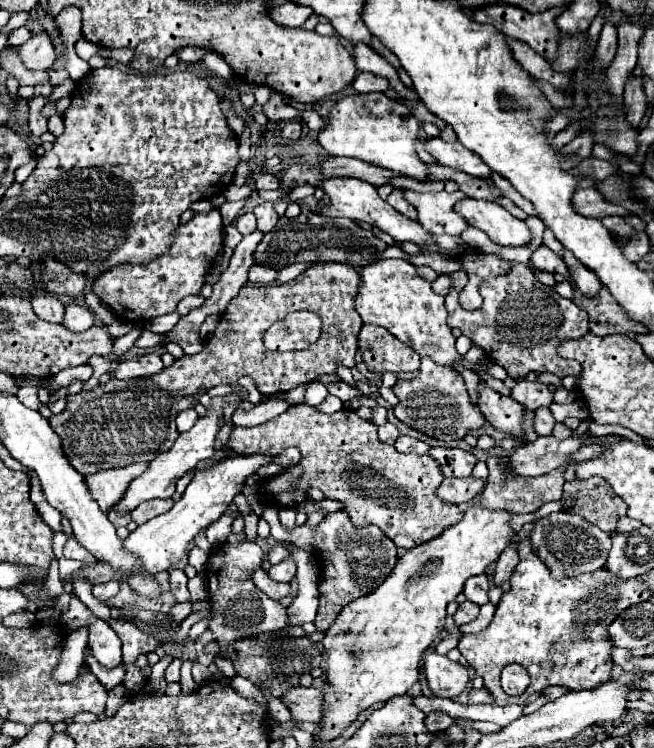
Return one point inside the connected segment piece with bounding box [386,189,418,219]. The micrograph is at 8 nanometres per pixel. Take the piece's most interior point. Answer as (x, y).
(395, 199)

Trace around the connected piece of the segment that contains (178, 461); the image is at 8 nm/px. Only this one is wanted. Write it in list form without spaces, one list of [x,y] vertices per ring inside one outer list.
[[[214,397],[212,399],[214,407],[208,409],[208,417],[202,417],[196,421],[196,425],[188,431],[188,433],[182,433],[176,443],[172,445],[172,449],[168,453],[162,453],[156,461],[150,461],[148,463],[148,469],[136,477],[132,481],[132,485],[126,489],[124,497],[118,501],[118,505],[114,505],[112,509],[120,515],[124,513],[130,513],[134,511],[140,503],[144,501],[150,501],[150,499],[170,499],[172,493],[176,491],[176,481],[188,473],[190,469],[196,469],[196,465],[204,459],[210,459],[214,455],[214,439],[218,435],[218,417],[222,415],[222,407],[224,407],[224,399],[220,397]]]

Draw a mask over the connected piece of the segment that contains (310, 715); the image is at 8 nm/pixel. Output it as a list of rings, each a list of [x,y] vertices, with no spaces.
[[[294,687],[280,701],[290,709],[294,721],[318,723],[322,719],[322,695],[314,687]]]

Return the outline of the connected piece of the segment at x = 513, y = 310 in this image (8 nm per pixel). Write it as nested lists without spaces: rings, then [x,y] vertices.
[[[514,263],[514,271],[506,277],[494,277],[482,281],[482,307],[466,311],[458,303],[458,295],[464,289],[466,275],[462,271],[452,273],[454,287],[446,297],[448,325],[460,329],[474,345],[482,347],[490,361],[506,369],[510,377],[526,377],[528,373],[554,373],[558,377],[580,375],[581,365],[570,359],[558,357],[556,347],[562,339],[576,339],[588,333],[588,313],[580,309],[572,299],[560,297],[552,287],[542,285],[528,265]]]

